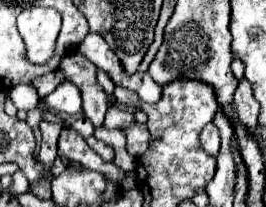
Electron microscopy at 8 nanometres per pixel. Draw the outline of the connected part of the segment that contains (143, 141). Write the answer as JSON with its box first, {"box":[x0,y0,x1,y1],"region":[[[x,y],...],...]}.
{"box":[125,122,149,158],"region":[[[135,122],[133,126],[129,126],[125,130],[125,136],[127,136],[127,152],[131,156],[139,158],[149,146],[149,130],[147,130],[147,126]]]}

